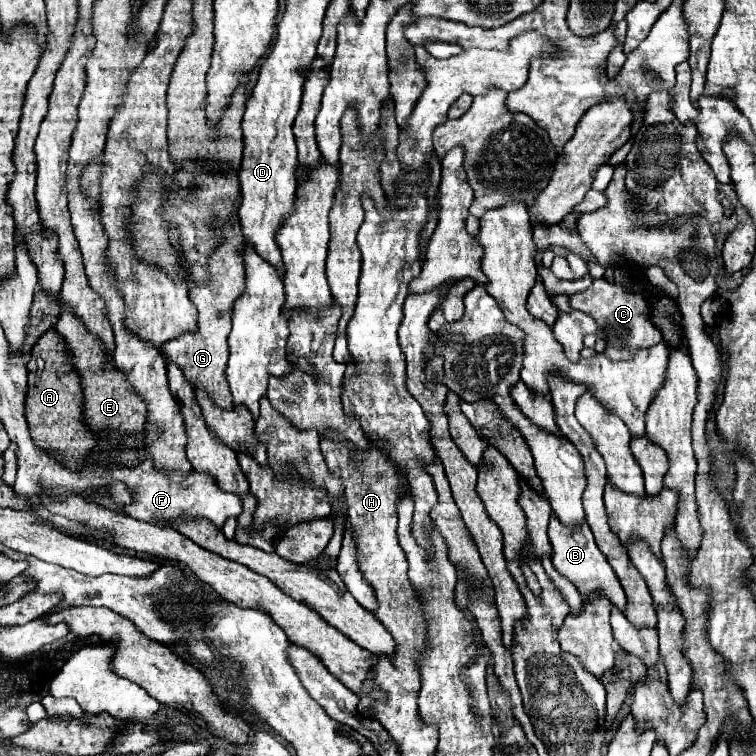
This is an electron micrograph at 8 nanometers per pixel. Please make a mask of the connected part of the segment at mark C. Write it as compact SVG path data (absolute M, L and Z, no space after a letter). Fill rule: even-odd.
M595 280L585 292L571 296L571 306L593 316L601 324L603 338L607 342L607 352L613 360L627 360L633 348L645 348L645 344L657 344L663 340L661 332L649 320L649 304L641 294L633 294L619 284L609 284L607 280Z

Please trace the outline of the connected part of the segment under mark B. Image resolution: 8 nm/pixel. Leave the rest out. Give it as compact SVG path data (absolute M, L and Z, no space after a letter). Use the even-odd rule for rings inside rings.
M553 516L551 524L549 524L549 540L551 540L551 546L553 546L551 562L553 562L555 570L577 586L577 590L579 590L579 594L585 602L589 602L595 594L601 594L601 596L609 598L615 608L625 612L625 606L627 606L625 592L623 592L615 572L607 564L605 556L597 548L593 534L591 534L587 524L585 524L585 528L577 528L577 532L569 532L569 528L561 528L561 522L557 522L555 516Z

